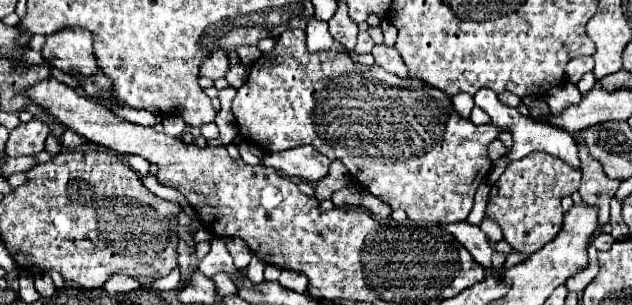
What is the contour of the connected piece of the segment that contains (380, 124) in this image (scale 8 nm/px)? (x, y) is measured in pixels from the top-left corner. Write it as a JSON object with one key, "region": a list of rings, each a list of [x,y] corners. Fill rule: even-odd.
{"region":[[[288,28],[284,30],[278,38],[276,38],[276,44],[274,44],[274,50],[272,52],[264,52],[252,66],[250,66],[250,74],[248,74],[248,80],[236,90],[236,96],[234,96],[234,102],[232,102],[232,112],[236,116],[236,122],[238,122],[238,128],[240,128],[240,134],[244,136],[244,140],[252,142],[252,144],[258,144],[264,152],[282,152],[282,150],[290,150],[290,148],[298,148],[298,146],[304,146],[304,144],[310,144],[314,146],[320,154],[328,156],[330,160],[340,160],[350,178],[354,182],[358,182],[360,186],[368,188],[370,194],[374,194],[376,198],[380,198],[382,202],[386,202],[392,210],[404,210],[406,216],[410,220],[420,220],[420,222],[426,222],[426,224],[438,224],[438,222],[462,222],[468,218],[470,210],[472,210],[472,202],[474,202],[474,194],[478,190],[478,186],[486,180],[486,176],[490,174],[492,170],[492,160],[488,158],[486,154],[486,148],[492,140],[498,138],[498,134],[502,132],[502,128],[494,126],[492,122],[490,124],[482,124],[482,126],[476,126],[472,124],[470,118],[462,118],[456,114],[456,110],[452,108],[452,100],[448,94],[444,94],[442,90],[430,86],[430,84],[424,84],[420,78],[414,78],[414,76],[408,76],[408,78],[400,78],[396,74],[390,74],[386,72],[384,68],[380,68],[378,64],[374,66],[364,66],[364,64],[354,64],[352,58],[348,56],[348,52],[338,52],[338,50],[318,50],[318,52],[310,52],[306,48],[306,34],[304,30],[296,30],[296,28]]]}

